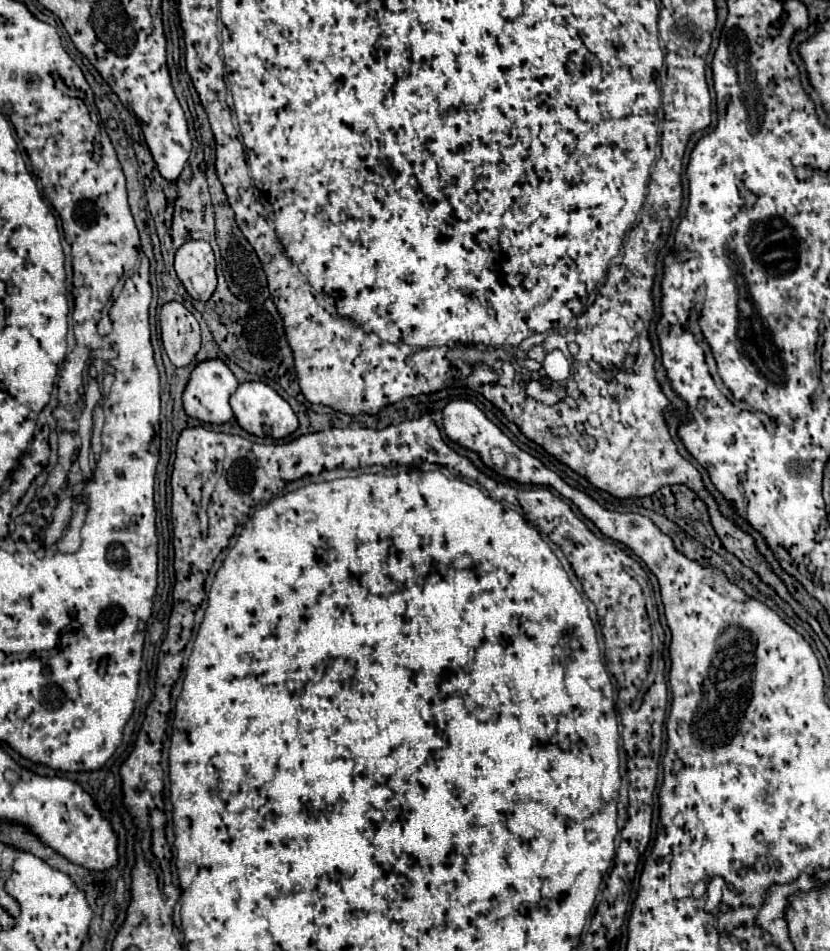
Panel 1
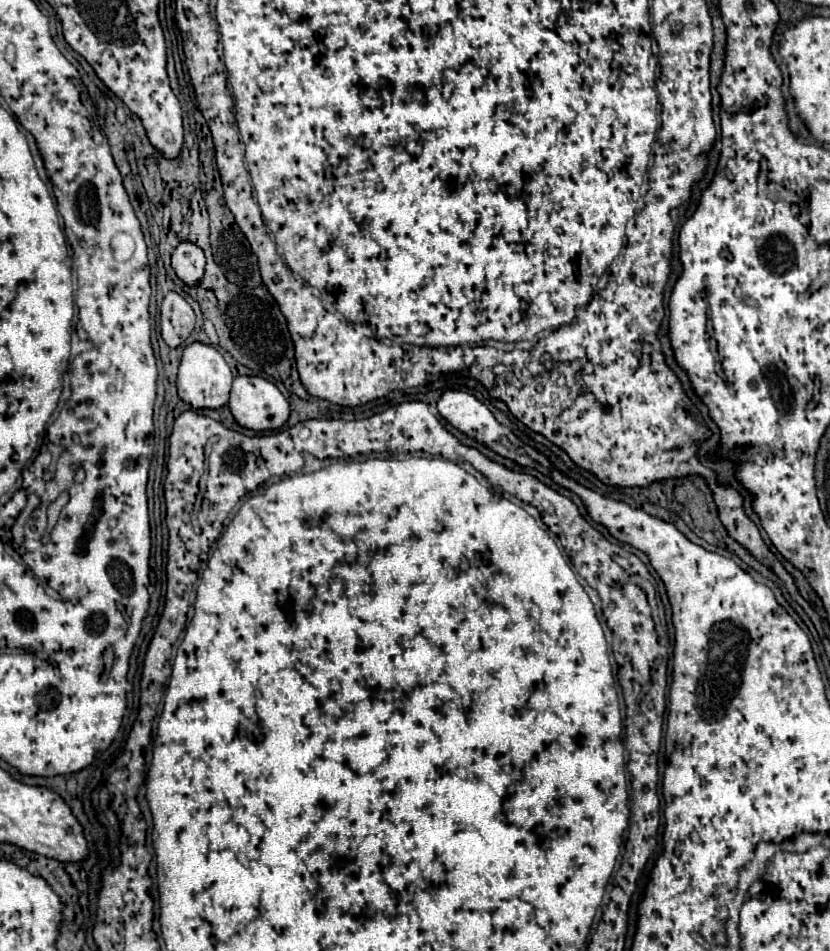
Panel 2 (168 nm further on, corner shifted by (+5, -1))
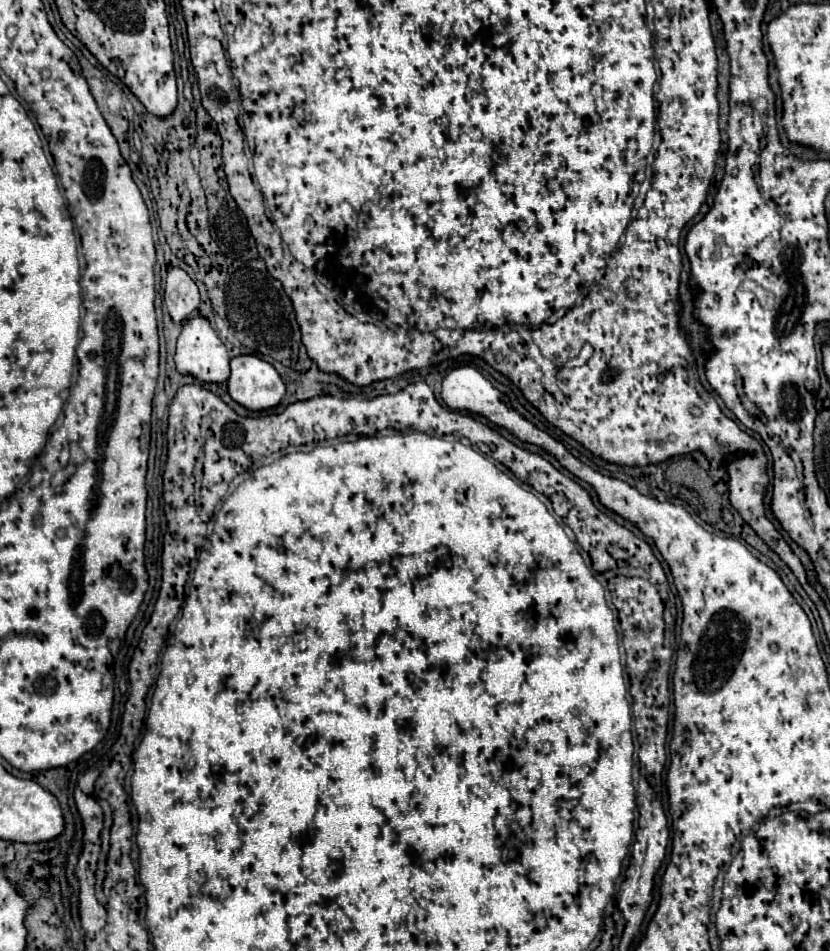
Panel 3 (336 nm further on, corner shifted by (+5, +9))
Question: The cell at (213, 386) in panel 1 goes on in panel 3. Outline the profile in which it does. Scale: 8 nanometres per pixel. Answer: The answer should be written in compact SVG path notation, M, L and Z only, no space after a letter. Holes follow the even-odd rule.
M190 318L178 338L178 346L176 346L176 356L174 356L176 368L182 374L192 374L198 382L212 382L212 384L224 384L230 378L230 356L224 348L224 344L220 342L218 334L210 328L206 318Z

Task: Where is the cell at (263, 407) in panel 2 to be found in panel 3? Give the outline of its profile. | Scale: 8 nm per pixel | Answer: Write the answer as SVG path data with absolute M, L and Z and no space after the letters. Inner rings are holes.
M238 356L230 360L230 368L228 394L244 408L270 410L284 398L286 386L272 364L256 356Z

